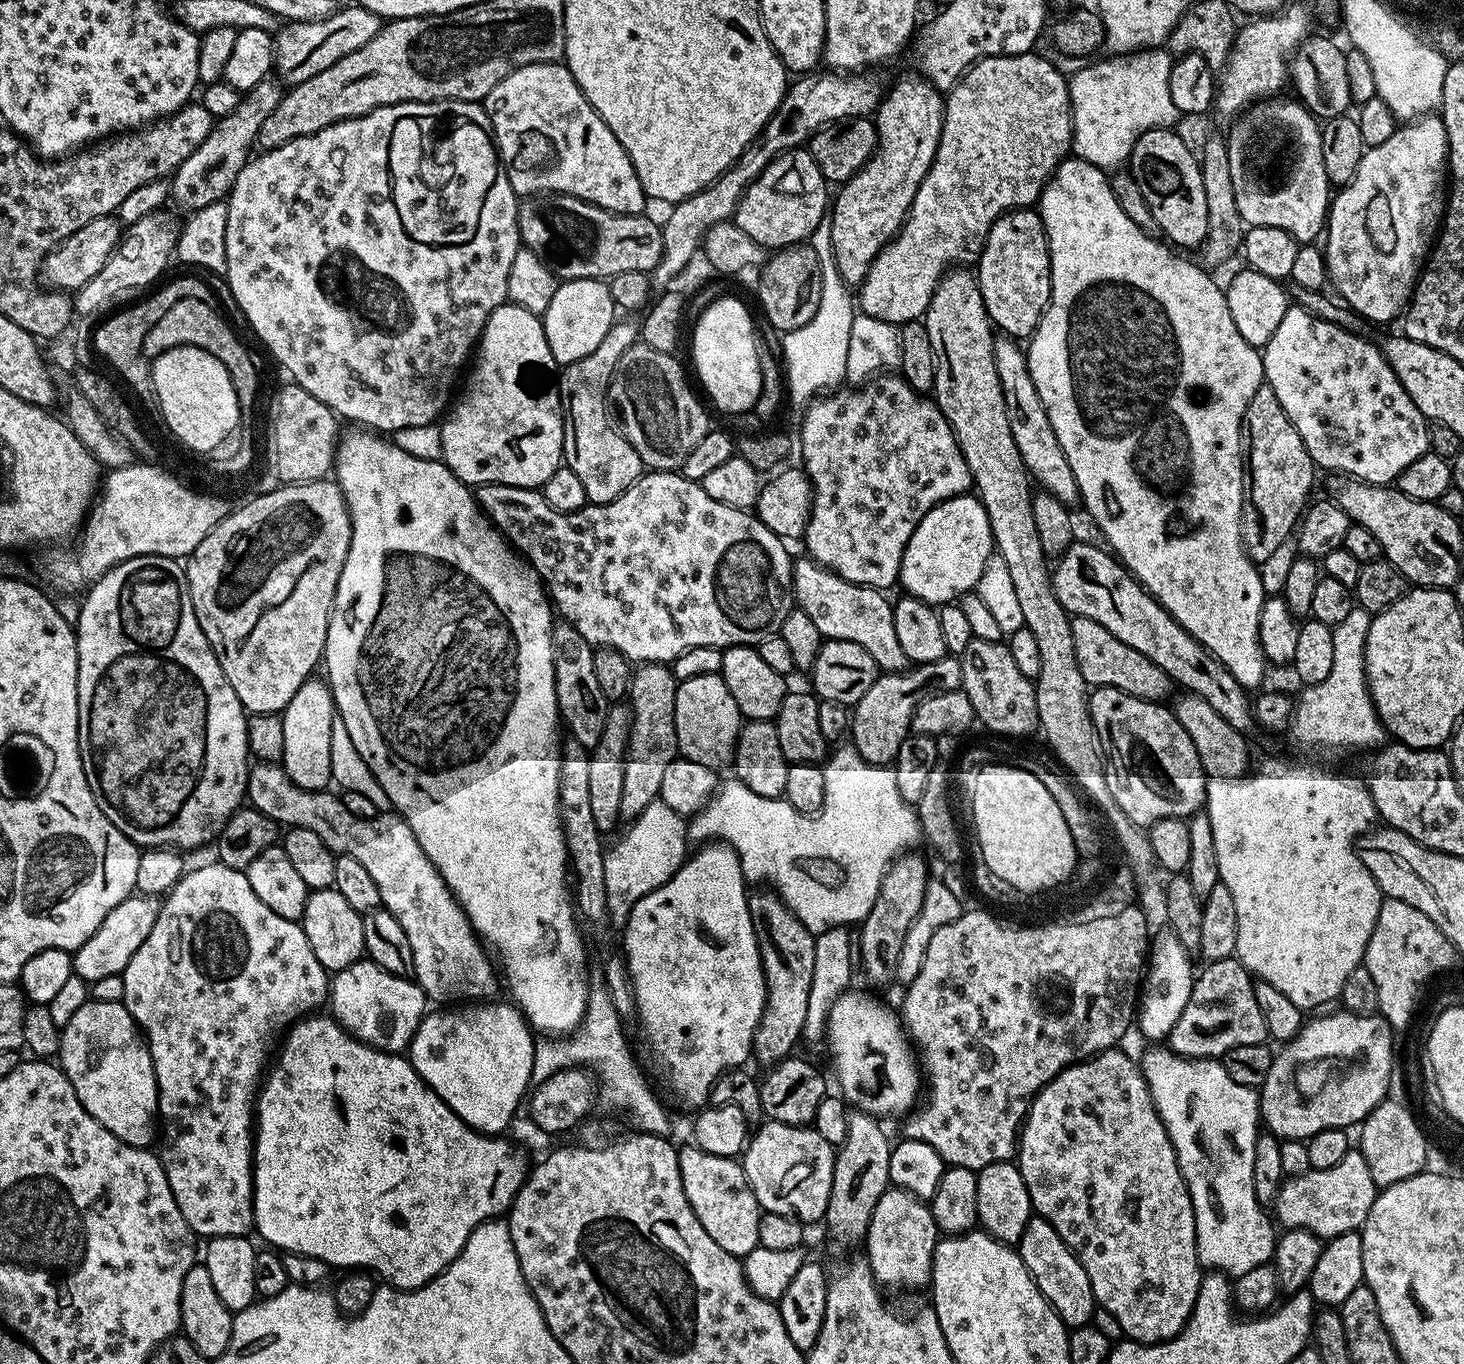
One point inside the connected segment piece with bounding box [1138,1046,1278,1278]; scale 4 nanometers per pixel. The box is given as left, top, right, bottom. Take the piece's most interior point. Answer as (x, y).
(1212, 1123)

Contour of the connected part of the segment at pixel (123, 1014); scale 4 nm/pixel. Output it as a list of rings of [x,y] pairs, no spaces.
[[[89,999],[88,1003],[82,1006],[82,1010],[78,1010],[78,1014],[74,1014],[74,1018],[70,1018],[70,1022],[62,1029],[58,1064],[70,1078],[82,1106],[98,1122],[102,1122],[102,1126],[106,1126],[110,1134],[135,1148],[148,1148],[151,1140],[157,1139],[160,1091],[156,1088],[152,1055],[144,1033],[123,1003]]]

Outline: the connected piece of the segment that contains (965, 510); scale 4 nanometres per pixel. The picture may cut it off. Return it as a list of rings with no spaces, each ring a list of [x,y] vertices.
[[[972,494],[955,496],[932,507],[924,515],[922,522],[918,522],[914,534],[910,534],[910,542],[906,542],[906,550],[900,560],[898,584],[908,591],[905,593],[911,599],[920,600],[924,604],[939,606],[959,601],[963,594],[971,593],[977,587],[986,561],[993,555],[993,552],[991,526],[984,505]]]

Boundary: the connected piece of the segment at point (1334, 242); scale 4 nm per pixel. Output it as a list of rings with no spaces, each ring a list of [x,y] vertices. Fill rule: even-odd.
[[[1428,114],[1411,126],[1401,127],[1390,138],[1386,138],[1382,146],[1367,149],[1358,162],[1356,177],[1343,185],[1337,191],[1340,192],[1337,196],[1335,193],[1326,217],[1328,241],[1322,244],[1324,262],[1331,287],[1336,287],[1341,298],[1348,303],[1345,305],[1356,315],[1364,317],[1365,321],[1377,320],[1384,324],[1396,315],[1399,317],[1411,301],[1430,252],[1428,232],[1435,233],[1442,224],[1446,200],[1442,188],[1440,192],[1436,168],[1443,169],[1445,164],[1444,121],[1439,115]]]

